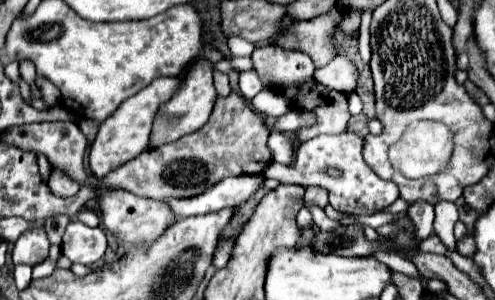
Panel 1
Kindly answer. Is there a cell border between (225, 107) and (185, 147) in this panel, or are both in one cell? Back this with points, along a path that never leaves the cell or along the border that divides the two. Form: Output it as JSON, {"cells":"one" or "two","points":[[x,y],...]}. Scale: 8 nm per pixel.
{"cells":"one","points":[[196,137]]}

